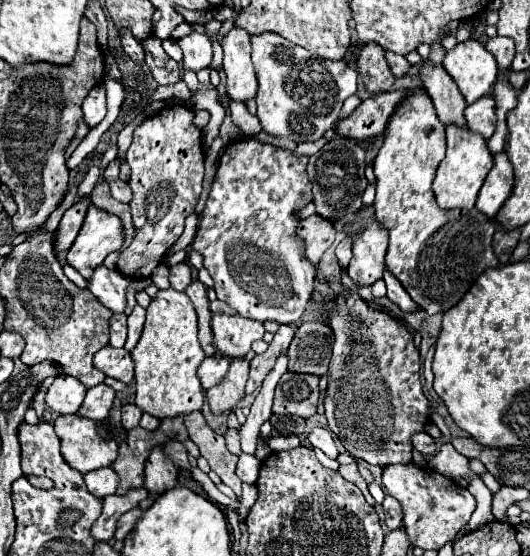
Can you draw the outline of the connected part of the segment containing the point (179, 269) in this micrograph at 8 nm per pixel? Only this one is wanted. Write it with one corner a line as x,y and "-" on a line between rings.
186,261
170,267
170,283
176,291
184,291
190,281
192,281
192,271
190,271
190,265

